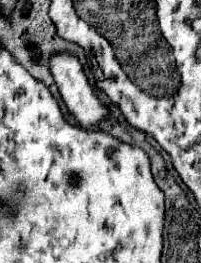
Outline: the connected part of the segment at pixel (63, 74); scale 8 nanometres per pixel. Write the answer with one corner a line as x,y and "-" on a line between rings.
63,51
51,53
49,69
69,113
83,127
91,129
109,115
109,109
97,99
75,55
67,55

